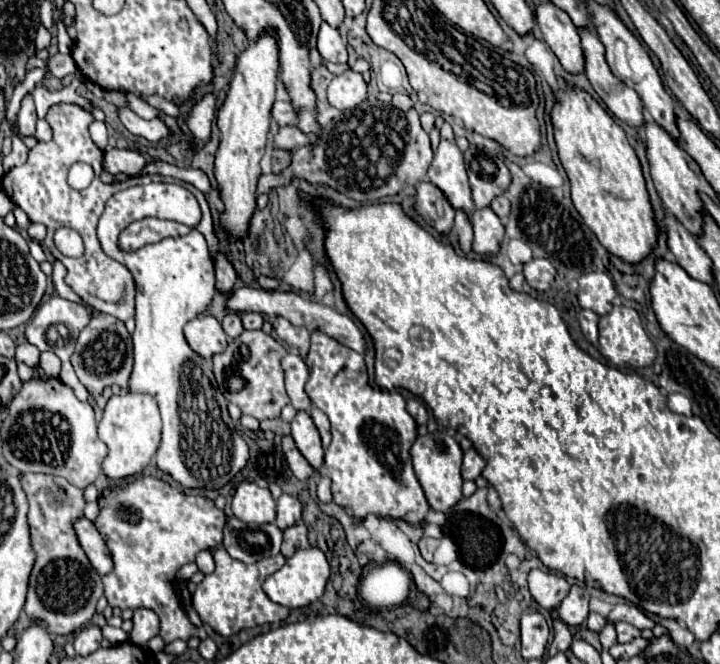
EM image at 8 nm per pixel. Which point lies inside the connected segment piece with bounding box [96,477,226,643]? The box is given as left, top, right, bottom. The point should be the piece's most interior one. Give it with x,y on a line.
152,529

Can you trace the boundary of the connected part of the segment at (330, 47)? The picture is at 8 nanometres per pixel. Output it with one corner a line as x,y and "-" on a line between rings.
326,21
320,25
320,31
318,31
318,51
320,51
322,59
326,59
330,63
346,63
348,61
346,43
342,41
338,29
330,27

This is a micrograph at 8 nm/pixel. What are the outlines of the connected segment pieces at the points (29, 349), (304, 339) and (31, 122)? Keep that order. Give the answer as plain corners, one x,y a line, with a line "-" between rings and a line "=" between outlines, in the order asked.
20,343
18,347
16,347
16,361
20,361
20,363
26,363
28,367
38,367
38,361
40,361
40,351
34,347
34,345
30,345
30,343
=
276,319
274,323
274,329
276,329
276,335
288,343
290,347
298,349
298,353
302,357
306,357
308,349
310,349
310,331
306,327
294,327
290,321
286,319
=
28,93
22,101
22,109
18,113
18,133
22,137
32,137
34,135
34,127
36,127
36,111
34,111
34,99
32,95

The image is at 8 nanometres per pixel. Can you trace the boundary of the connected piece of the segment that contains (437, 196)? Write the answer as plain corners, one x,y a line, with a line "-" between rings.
422,181
416,187
416,209
440,233
450,231
454,225
454,207
434,183

